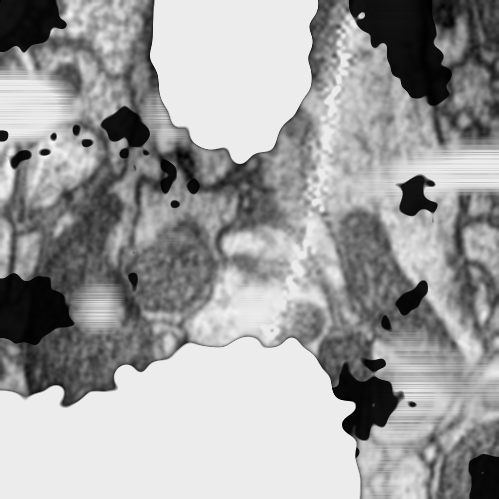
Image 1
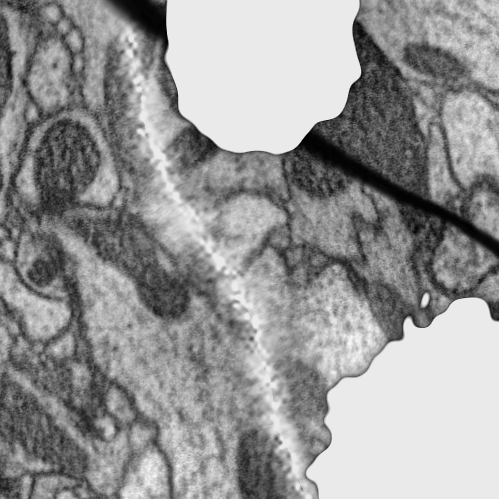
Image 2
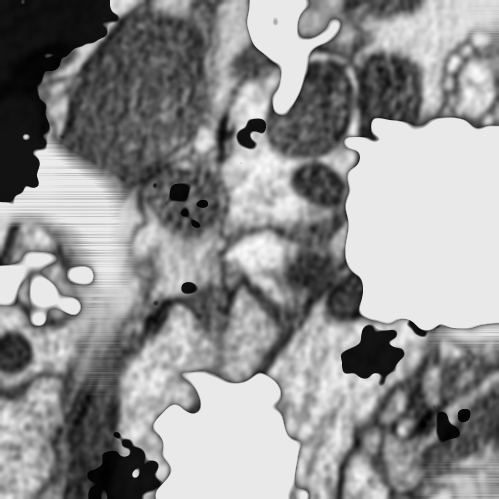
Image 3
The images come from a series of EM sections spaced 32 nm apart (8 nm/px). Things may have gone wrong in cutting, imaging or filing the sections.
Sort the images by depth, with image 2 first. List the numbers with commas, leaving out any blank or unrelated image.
2, 3, 1

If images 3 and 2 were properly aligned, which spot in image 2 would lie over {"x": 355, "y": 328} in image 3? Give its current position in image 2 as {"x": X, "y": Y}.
{"x": 158, "y": 325}

